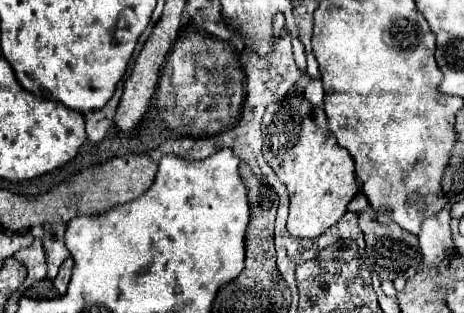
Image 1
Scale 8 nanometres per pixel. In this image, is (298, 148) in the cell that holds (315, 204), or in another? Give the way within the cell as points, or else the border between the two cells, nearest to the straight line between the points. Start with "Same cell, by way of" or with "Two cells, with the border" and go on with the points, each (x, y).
Same cell, by way of (304, 176)

